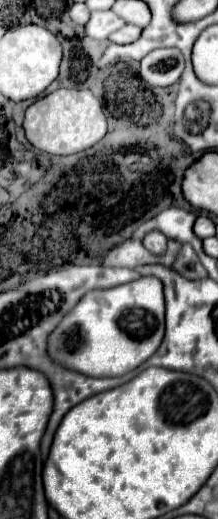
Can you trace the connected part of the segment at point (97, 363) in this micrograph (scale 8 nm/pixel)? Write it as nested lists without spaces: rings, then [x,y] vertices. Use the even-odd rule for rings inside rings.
[[[139,277],[131,283],[105,289],[105,291],[91,291],[65,315],[59,327],[53,331],[49,339],[49,355],[57,359],[57,363],[65,363],[67,367],[77,367],[83,375],[93,377],[121,377],[141,363],[145,363],[161,345],[165,331],[165,299],[163,299],[163,283],[157,277]]]

